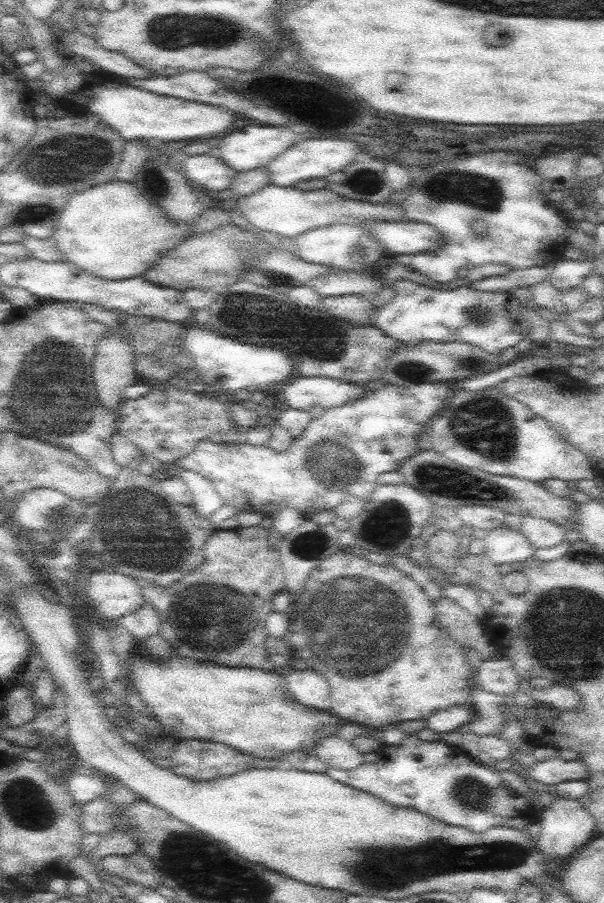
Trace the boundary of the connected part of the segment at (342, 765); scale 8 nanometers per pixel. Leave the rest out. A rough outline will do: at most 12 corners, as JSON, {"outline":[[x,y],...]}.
{"outline":[[328,735],[314,753],[327,768],[354,770],[364,762],[352,741]]}

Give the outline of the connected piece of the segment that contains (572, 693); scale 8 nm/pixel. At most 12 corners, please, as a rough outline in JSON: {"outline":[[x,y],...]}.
{"outline":[[576,687],[529,688],[534,705],[560,713],[580,705]]}

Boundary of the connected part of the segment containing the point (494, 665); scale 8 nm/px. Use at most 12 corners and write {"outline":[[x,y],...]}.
{"outline":[[508,658],[486,660],[475,679],[482,694],[523,687]]}

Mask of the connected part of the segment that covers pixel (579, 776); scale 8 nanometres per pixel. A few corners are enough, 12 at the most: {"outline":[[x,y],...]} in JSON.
{"outline":[[562,758],[528,767],[535,782],[556,785],[567,780],[586,780],[582,760]]}

